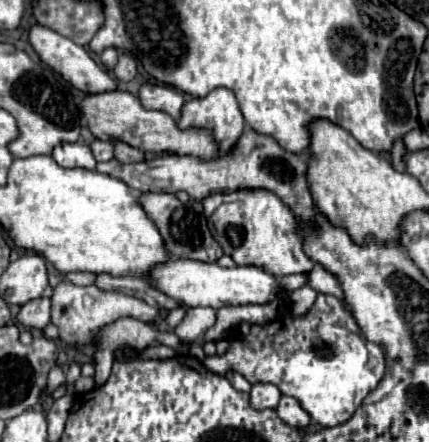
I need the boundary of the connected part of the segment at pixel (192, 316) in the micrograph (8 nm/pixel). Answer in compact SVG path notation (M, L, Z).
M194 307L194 309L186 309L184 319L180 321L180 325L174 329L174 333L186 341L192 343L196 341L208 327L212 327L216 321L216 311L212 307Z

